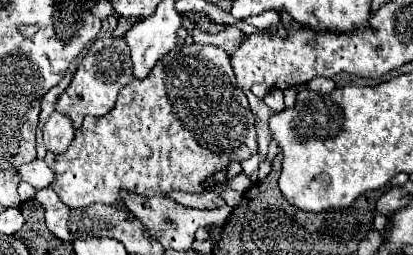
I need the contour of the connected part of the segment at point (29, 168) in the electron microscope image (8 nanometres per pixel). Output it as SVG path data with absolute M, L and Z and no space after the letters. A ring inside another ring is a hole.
M33 160L25 166L21 166L19 180L41 190L41 188L47 188L49 182L53 182L53 172L47 168L47 164L43 160Z

